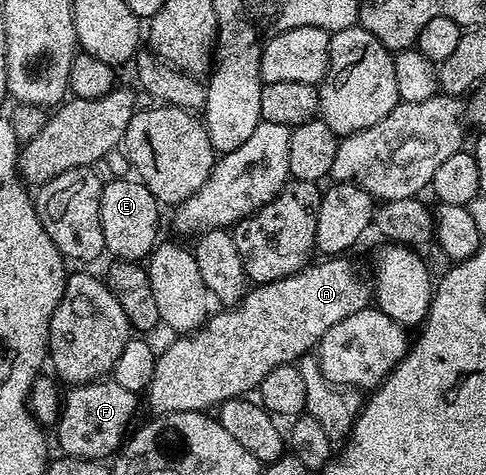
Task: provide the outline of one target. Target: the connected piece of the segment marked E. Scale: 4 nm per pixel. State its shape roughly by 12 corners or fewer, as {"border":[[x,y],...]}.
{"border":[[130,176],[101,191],[103,248],[121,261],[150,258],[161,206]]}

